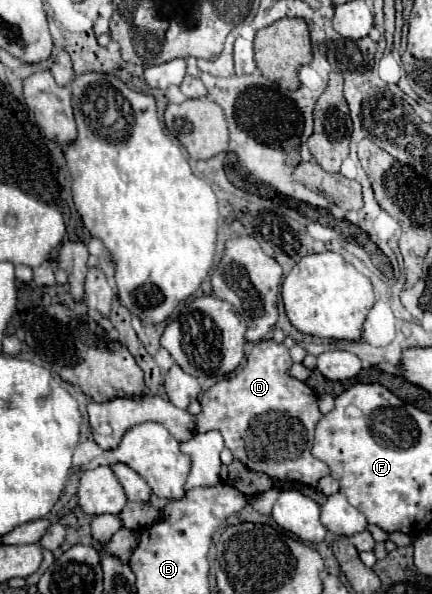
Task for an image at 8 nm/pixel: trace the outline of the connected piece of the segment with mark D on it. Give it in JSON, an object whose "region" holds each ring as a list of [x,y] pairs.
{"region":[[[271,339],[255,343],[253,351],[247,355],[247,365],[239,373],[217,381],[211,389],[205,391],[201,399],[201,413],[197,415],[197,431],[219,431],[223,435],[225,447],[251,471],[261,471],[273,479],[297,481],[315,487],[321,477],[329,475],[329,467],[311,455],[313,431],[323,415],[319,411],[315,391],[307,383],[289,377],[287,371],[291,365],[293,361],[289,357],[289,349],[283,343],[279,345]]]}

